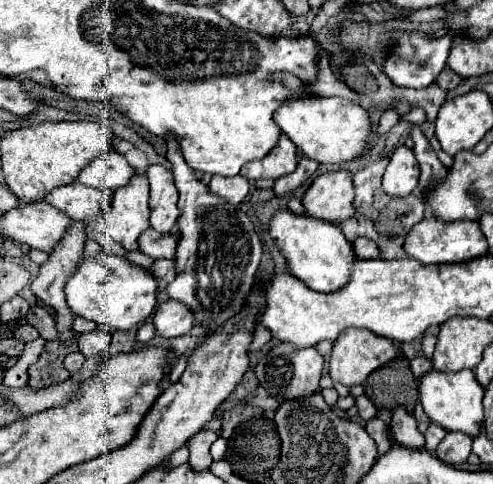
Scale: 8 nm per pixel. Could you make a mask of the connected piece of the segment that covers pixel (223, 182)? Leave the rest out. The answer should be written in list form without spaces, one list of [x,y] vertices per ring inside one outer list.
[[[239,174],[237,176],[231,176],[231,178],[213,176],[211,182],[209,182],[209,190],[213,194],[219,194],[221,198],[225,198],[227,202],[231,202],[231,204],[237,206],[247,196],[249,182],[243,176],[239,176]]]

